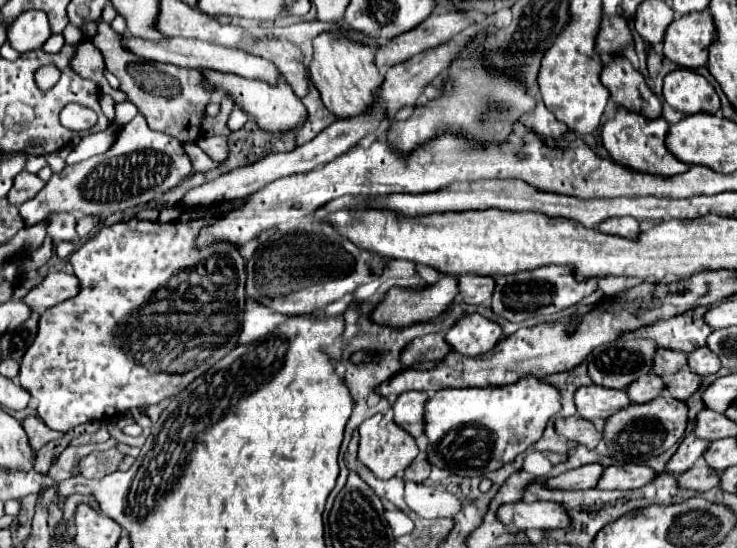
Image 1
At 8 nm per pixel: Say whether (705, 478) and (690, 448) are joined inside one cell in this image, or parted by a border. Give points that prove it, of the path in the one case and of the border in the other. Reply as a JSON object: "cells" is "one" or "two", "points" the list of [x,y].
{"cells":"two","points":[[676,476],[679,476],[681,473],[684,473],[687,469],[692,468],[692,466],[696,464],[698,460],[702,459]]}

